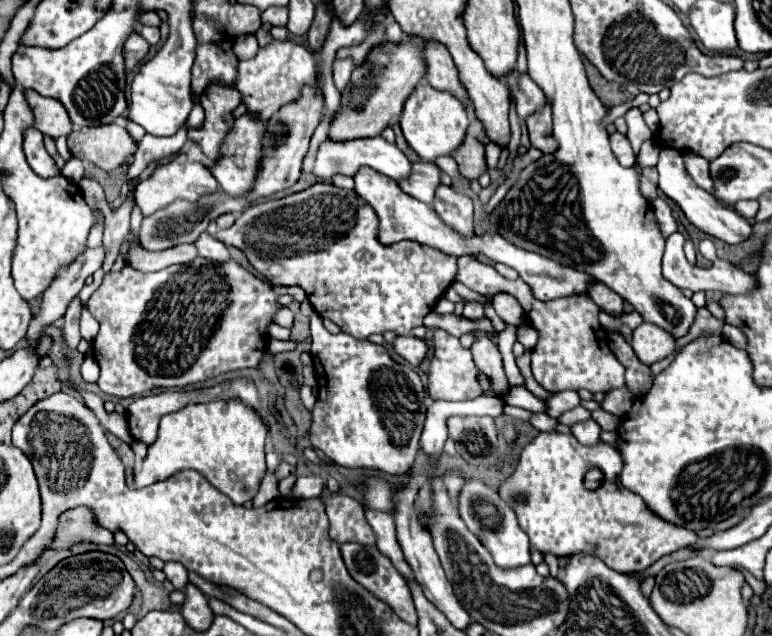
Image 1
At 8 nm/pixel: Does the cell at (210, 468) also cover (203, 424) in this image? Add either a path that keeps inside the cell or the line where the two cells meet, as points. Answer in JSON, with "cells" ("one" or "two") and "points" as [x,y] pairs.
{"cells":"one","points":[[209,431]]}

